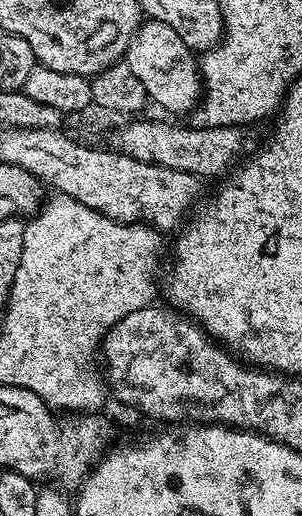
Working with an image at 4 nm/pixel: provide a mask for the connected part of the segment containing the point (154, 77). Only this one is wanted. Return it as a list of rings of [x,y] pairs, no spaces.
[[[141,20],[140,28],[128,44],[126,63],[142,87],[146,87],[149,98],[157,101],[166,112],[188,115],[200,104],[202,82],[197,58],[193,50],[182,43],[182,35],[178,35],[174,27],[166,27],[161,21]]]

